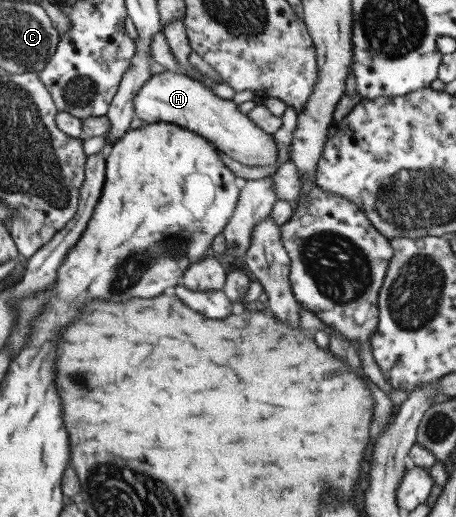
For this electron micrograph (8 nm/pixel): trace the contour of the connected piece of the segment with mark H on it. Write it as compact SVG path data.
M168 70L155 73L141 86L133 103L136 116L145 123L177 124L207 138L218 150L227 153L237 162L247 166L267 166L277 161L279 149L273 135L256 126L239 110L235 102L213 94L209 87L197 79Z

